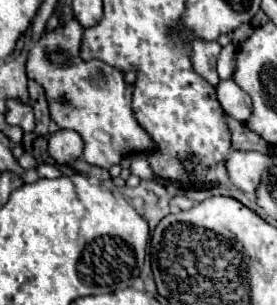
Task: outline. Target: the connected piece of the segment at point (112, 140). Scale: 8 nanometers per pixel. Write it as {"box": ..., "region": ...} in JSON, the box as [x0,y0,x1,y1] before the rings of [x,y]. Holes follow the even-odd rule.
{"box":[27,20,153,168],"region":[[[71,20],[67,24],[63,24],[59,30],[55,28],[49,34],[43,34],[41,40],[29,50],[29,58],[27,58],[27,76],[37,80],[47,94],[47,102],[49,102],[49,112],[51,112],[51,120],[59,126],[59,128],[67,128],[67,130],[75,130],[81,134],[81,138],[85,140],[85,150],[83,150],[83,160],[101,168],[111,168],[113,164],[119,164],[119,160],[125,154],[135,154],[135,152],[145,152],[153,148],[153,142],[149,138],[149,134],[137,124],[133,110],[131,110],[131,92],[133,86],[127,86],[123,80],[123,72],[101,62],[101,60],[81,60],[79,58],[79,44],[81,44],[81,36],[83,36],[83,26],[77,20]],[[51,50],[65,50],[71,56],[71,64],[69,66],[57,66],[53,62],[49,62],[47,52]]]}

